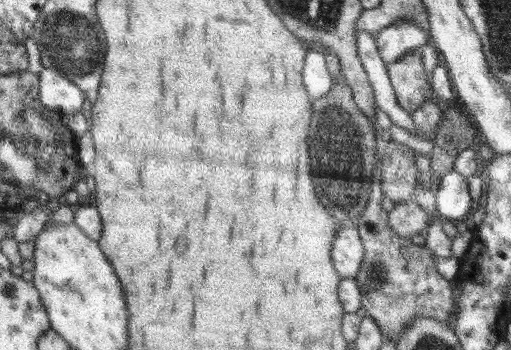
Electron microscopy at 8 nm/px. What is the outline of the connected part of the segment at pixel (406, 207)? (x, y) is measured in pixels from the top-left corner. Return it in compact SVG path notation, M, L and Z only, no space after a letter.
M413 199L398 204L389 212L389 226L396 235L413 237L423 234L431 223L430 216Z

